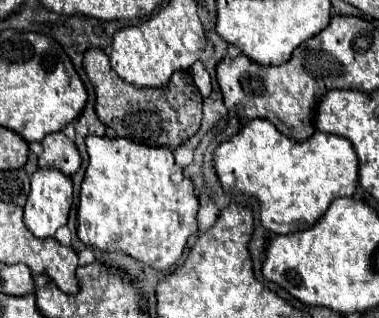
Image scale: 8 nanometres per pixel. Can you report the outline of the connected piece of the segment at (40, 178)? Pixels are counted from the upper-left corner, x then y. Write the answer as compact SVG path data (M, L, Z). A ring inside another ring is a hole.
M39 168L31 176L31 192L29 192L29 198L27 198L27 204L25 204L23 222L33 232L33 236L51 238L51 236L55 236L57 228L67 224L71 204L73 204L73 184L71 184L71 180L65 174L61 174L59 170Z

